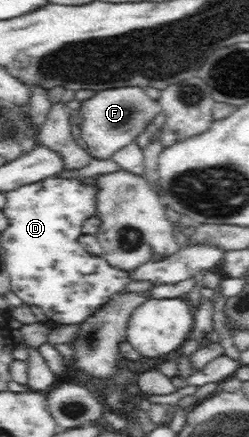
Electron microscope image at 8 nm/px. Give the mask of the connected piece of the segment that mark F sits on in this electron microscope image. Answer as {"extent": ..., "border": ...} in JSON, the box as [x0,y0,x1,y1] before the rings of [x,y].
{"extent":[78,84,163,160],"border":[[[132,84],[124,88],[97,91],[93,97],[84,99],[78,110],[82,123],[80,138],[86,142],[87,152],[98,160],[110,160],[121,148],[134,142],[152,120],[163,113],[162,106],[148,98],[143,87]]]}

